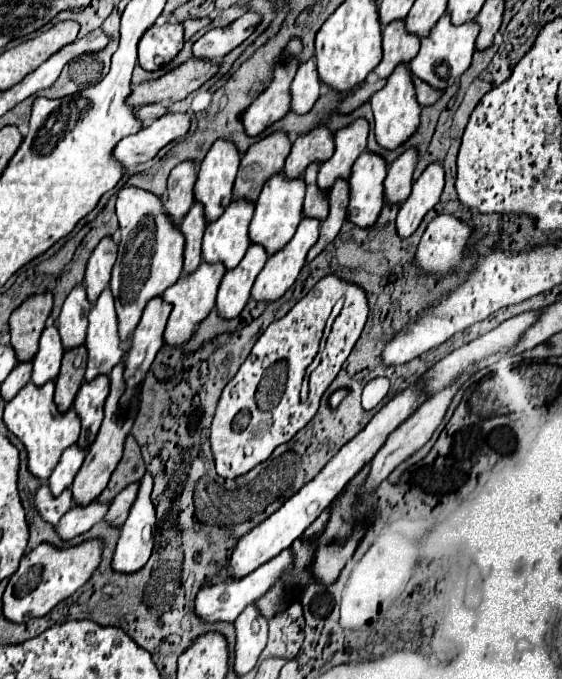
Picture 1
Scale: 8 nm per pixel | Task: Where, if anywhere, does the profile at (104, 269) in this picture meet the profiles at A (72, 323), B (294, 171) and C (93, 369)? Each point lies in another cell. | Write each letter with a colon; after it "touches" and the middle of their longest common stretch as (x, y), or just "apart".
A: touches (85, 294)
B: apart
C: touches (99, 296)

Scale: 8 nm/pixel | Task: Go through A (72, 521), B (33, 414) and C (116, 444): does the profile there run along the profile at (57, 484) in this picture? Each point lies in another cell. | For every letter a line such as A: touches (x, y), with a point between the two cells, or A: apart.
A: apart
B: touches (58, 460)
C: touches (78, 470)

